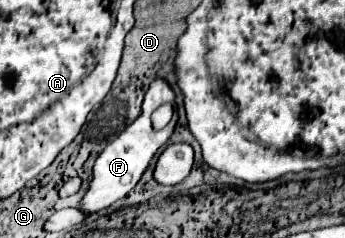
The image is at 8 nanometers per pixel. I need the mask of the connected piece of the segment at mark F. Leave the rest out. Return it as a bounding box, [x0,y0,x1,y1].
[82,78,178,212]

